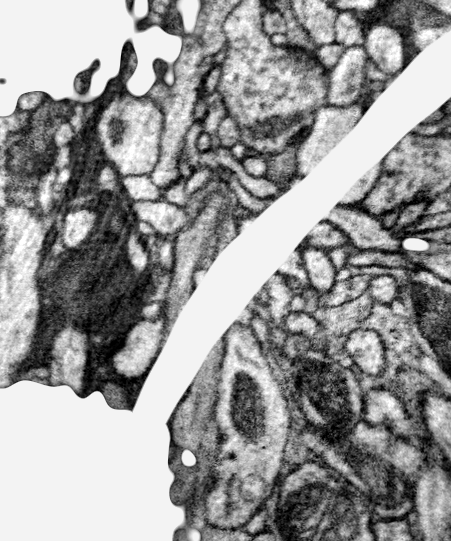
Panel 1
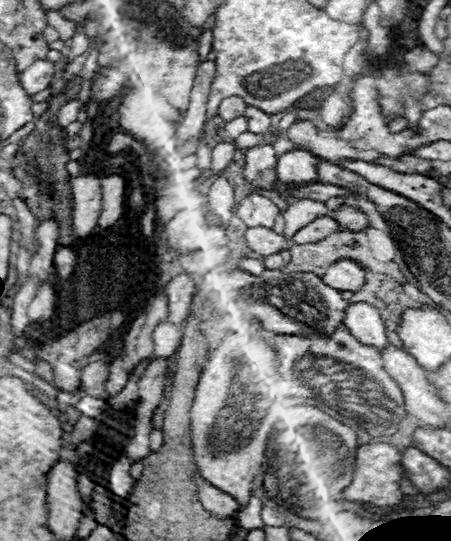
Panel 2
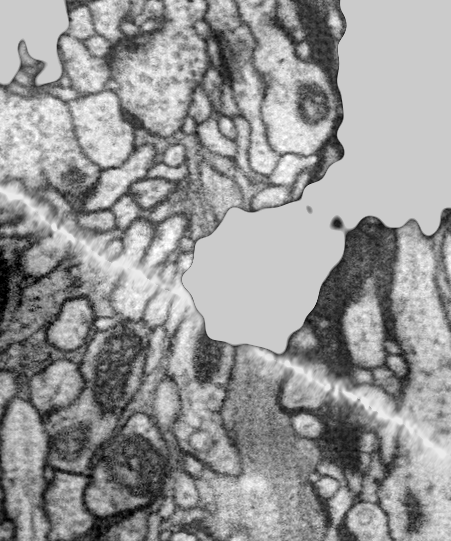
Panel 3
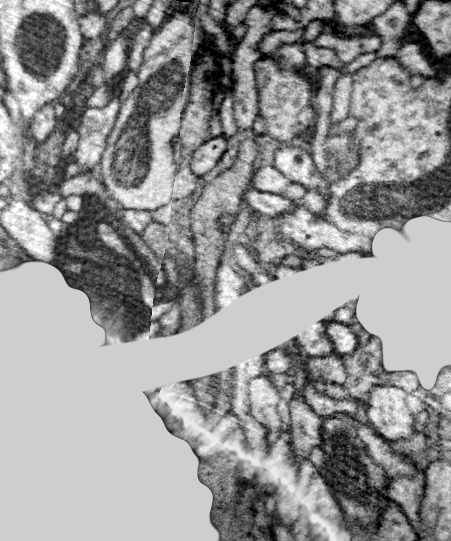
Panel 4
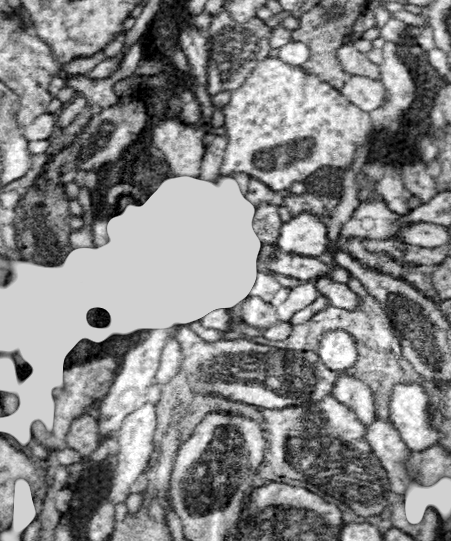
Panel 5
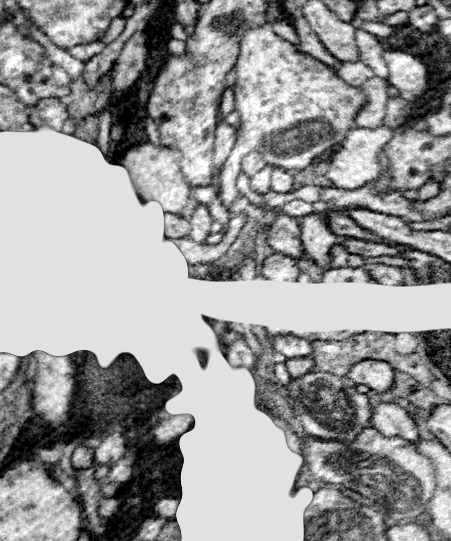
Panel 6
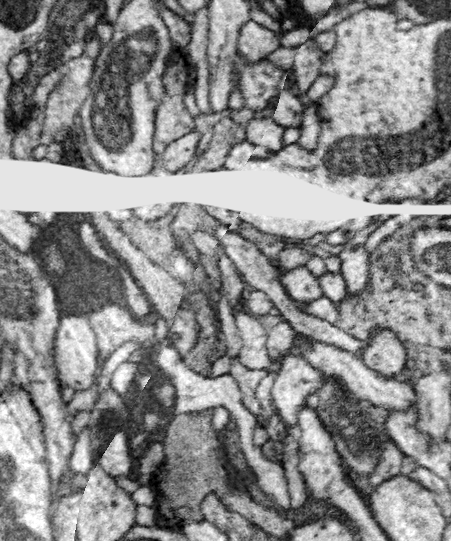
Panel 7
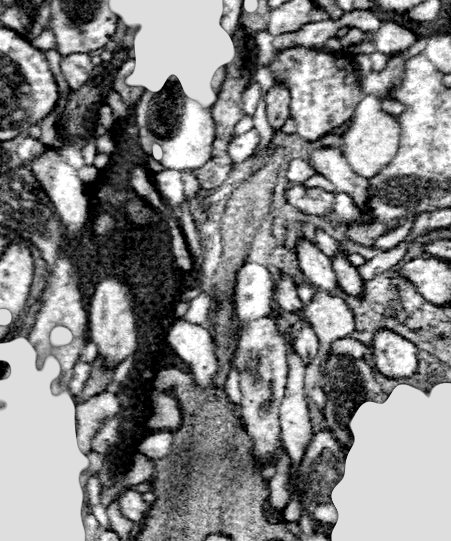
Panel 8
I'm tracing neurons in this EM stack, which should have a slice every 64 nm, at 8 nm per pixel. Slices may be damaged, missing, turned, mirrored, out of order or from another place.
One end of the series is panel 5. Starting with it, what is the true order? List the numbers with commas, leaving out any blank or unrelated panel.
5, 2, 6, 1, 3, 8, 4, 7

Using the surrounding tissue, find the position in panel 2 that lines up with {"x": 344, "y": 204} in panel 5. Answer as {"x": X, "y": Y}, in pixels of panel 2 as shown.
{"x": 338, "y": 123}

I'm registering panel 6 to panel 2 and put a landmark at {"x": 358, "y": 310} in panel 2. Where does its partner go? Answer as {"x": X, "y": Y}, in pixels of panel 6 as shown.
{"x": 380, "y": 401}

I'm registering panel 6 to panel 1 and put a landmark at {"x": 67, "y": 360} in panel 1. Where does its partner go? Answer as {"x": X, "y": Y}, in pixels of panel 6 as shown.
{"x": 110, "y": 428}

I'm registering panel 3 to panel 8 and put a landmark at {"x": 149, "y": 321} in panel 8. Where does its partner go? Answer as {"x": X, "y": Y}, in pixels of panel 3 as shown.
{"x": 325, "y": 310}

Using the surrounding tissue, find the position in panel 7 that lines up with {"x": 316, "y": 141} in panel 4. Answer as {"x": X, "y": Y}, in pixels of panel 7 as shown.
{"x": 305, "y": 91}

